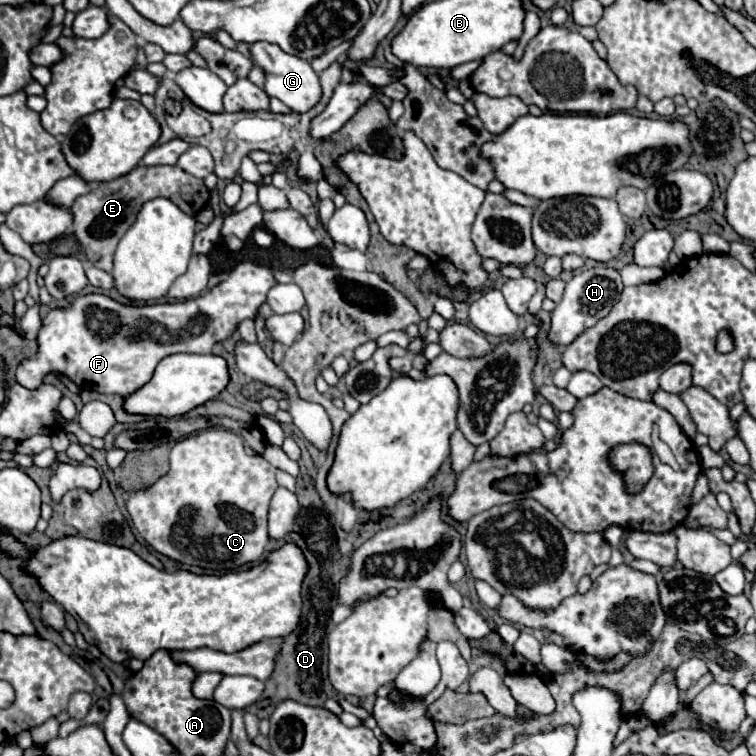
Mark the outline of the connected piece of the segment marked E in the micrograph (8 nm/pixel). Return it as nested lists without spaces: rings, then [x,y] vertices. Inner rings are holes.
[[[138,165],[128,175],[122,175],[118,179],[106,181],[106,183],[96,183],[90,193],[78,197],[72,203],[70,213],[74,215],[74,223],[72,223],[74,235],[80,241],[80,245],[84,247],[84,253],[94,267],[104,269],[108,273],[112,271],[112,255],[116,251],[118,241],[136,221],[136,215],[140,213],[144,201],[150,201],[156,197],[166,197],[174,205],[178,205],[184,213],[196,217],[208,205],[210,191],[206,189],[202,179],[188,175],[186,171],[182,171],[176,165],[174,167],[170,167],[170,165],[156,165],[156,167]]]

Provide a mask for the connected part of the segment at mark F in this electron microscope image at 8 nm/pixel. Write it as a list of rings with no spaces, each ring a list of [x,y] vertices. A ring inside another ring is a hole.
[[[244,261],[234,267],[224,283],[198,299],[132,307],[98,293],[78,295],[66,309],[52,309],[42,319],[38,355],[20,363],[16,379],[26,389],[38,389],[48,373],[62,373],[80,389],[130,395],[148,383],[164,357],[174,353],[208,355],[214,343],[232,335],[240,319],[256,317],[258,307],[266,301],[266,293],[274,285],[270,267]]]

